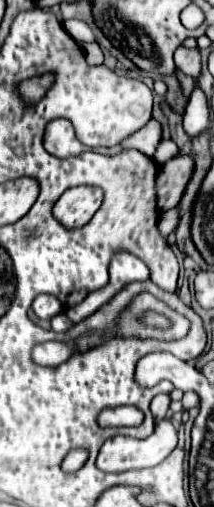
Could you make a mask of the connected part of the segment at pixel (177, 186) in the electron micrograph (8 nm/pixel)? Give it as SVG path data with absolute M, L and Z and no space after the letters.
M189 154L175 156L165 162L157 174L157 210L175 208L193 172L193 158Z

